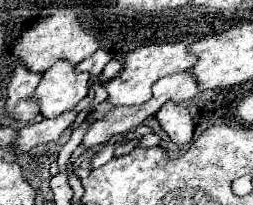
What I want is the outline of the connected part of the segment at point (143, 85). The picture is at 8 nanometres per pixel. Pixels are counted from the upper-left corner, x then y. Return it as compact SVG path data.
M187 41L153 43L153 45L139 47L139 49L131 51L131 53L127 53L121 73L115 79L105 83L105 89L109 93L109 101L113 105L141 105L141 103L145 103L149 99L151 85L157 79L161 79L163 75L171 75L171 73L189 71L191 65L195 65L195 55L189 51Z

